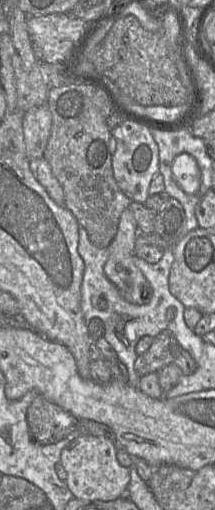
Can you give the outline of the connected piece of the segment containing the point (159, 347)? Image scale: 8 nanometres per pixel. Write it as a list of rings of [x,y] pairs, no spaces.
[[[164,330],[153,338],[151,346],[137,355],[134,369],[138,376],[157,373],[168,364],[176,364],[183,375],[192,374],[197,363],[192,355],[177,341],[170,330]]]

